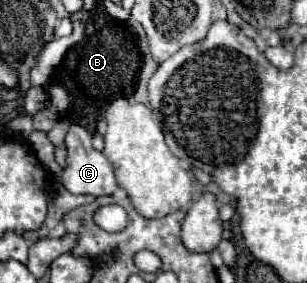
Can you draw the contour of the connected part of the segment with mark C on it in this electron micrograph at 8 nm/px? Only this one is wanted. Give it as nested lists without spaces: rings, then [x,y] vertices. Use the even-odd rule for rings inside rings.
[[[72,125],[66,133],[66,151],[68,151],[68,167],[62,171],[62,179],[60,183],[74,195],[112,195],[118,189],[114,171],[110,161],[106,159],[106,155],[102,155],[100,151],[96,151],[92,147],[92,135],[80,127],[80,125]]]

